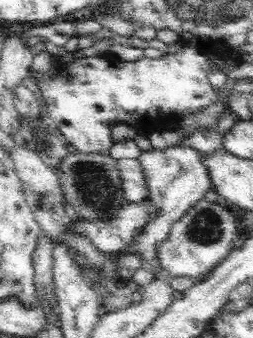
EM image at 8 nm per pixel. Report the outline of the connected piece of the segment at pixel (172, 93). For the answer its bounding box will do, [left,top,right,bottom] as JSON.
[26,45,218,156]

